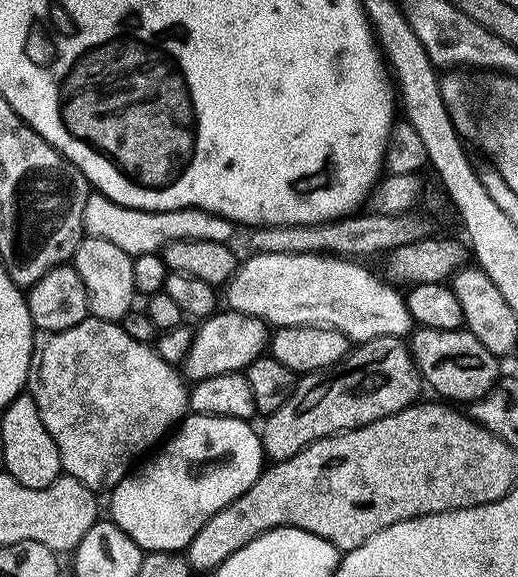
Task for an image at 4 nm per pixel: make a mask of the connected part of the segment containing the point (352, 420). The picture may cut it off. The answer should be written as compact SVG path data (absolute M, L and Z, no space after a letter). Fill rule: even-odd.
M386 335L360 342L341 362L304 374L296 382L289 401L262 420L263 427L258 432L264 456L283 463L313 441L364 427L411 406L424 387L410 346L400 336Z

